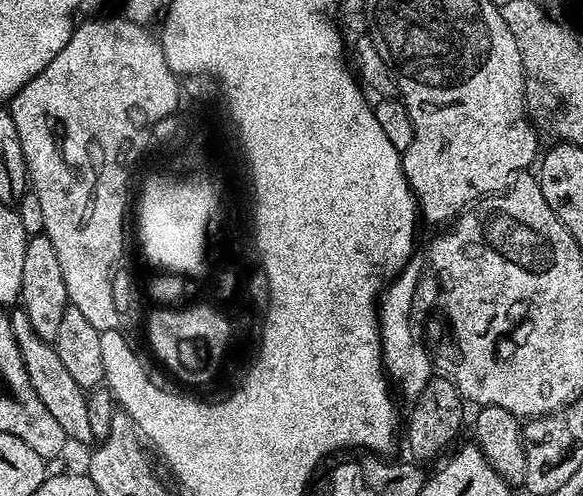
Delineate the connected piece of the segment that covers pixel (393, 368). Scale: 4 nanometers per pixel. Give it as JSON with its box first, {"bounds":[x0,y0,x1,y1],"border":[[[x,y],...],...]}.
{"bounds":[379,257,439,400],"border":[[[424,257],[410,258],[400,274],[386,285],[379,299],[379,317],[381,319],[381,359],[385,362],[386,375],[394,383],[401,385],[403,393],[414,400],[427,387],[429,379],[434,377],[435,367],[430,351],[421,343],[417,330],[409,317],[424,306],[436,307],[439,302],[437,275],[433,273]]]}

